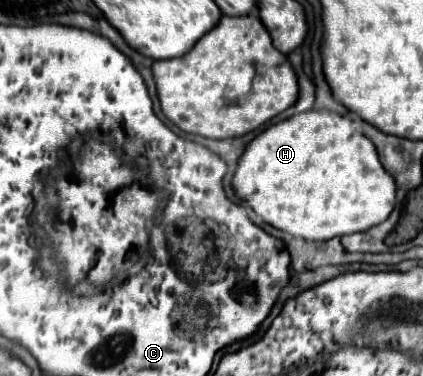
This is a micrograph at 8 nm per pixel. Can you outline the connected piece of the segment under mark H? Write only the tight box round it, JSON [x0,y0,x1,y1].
[232,109,396,239]

